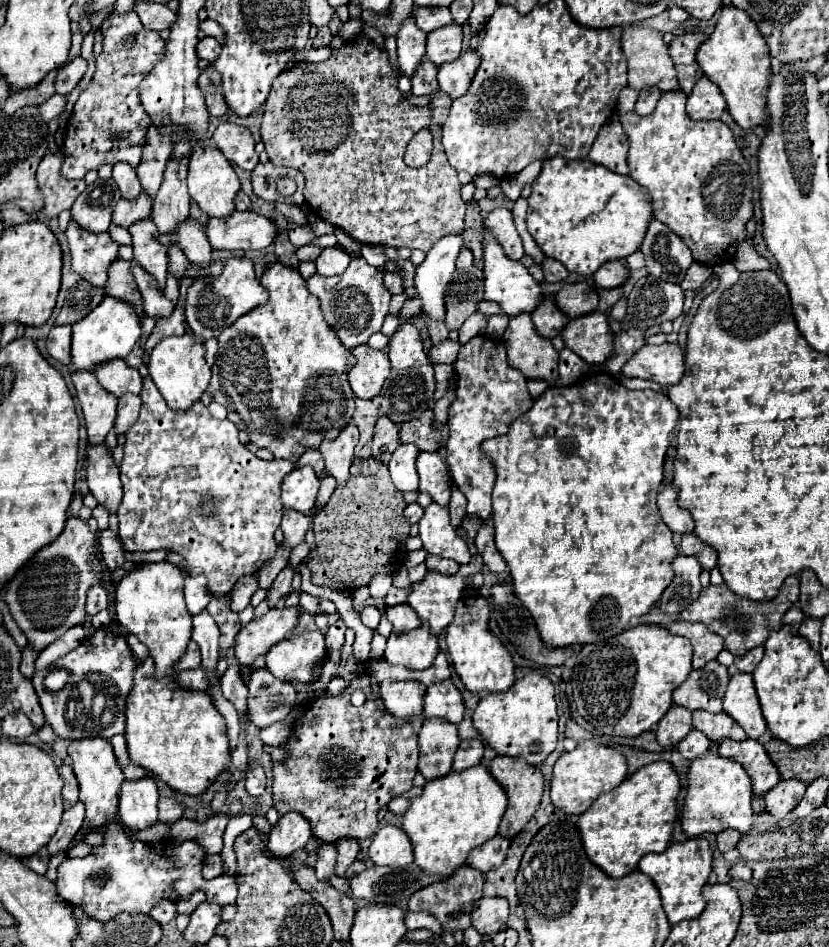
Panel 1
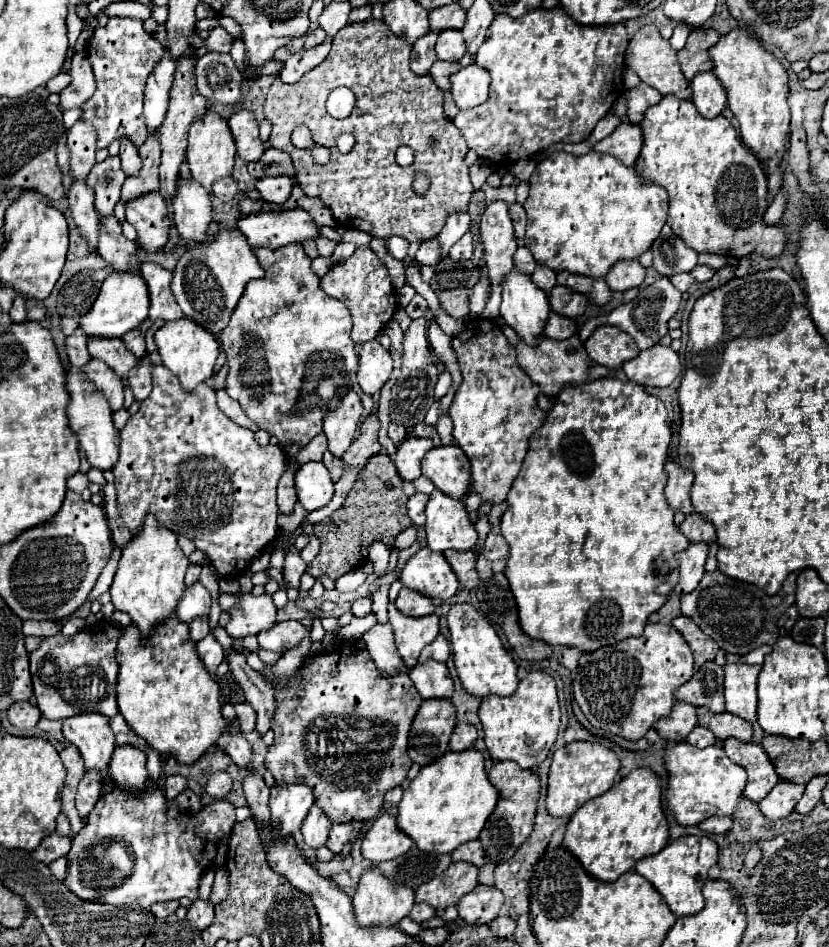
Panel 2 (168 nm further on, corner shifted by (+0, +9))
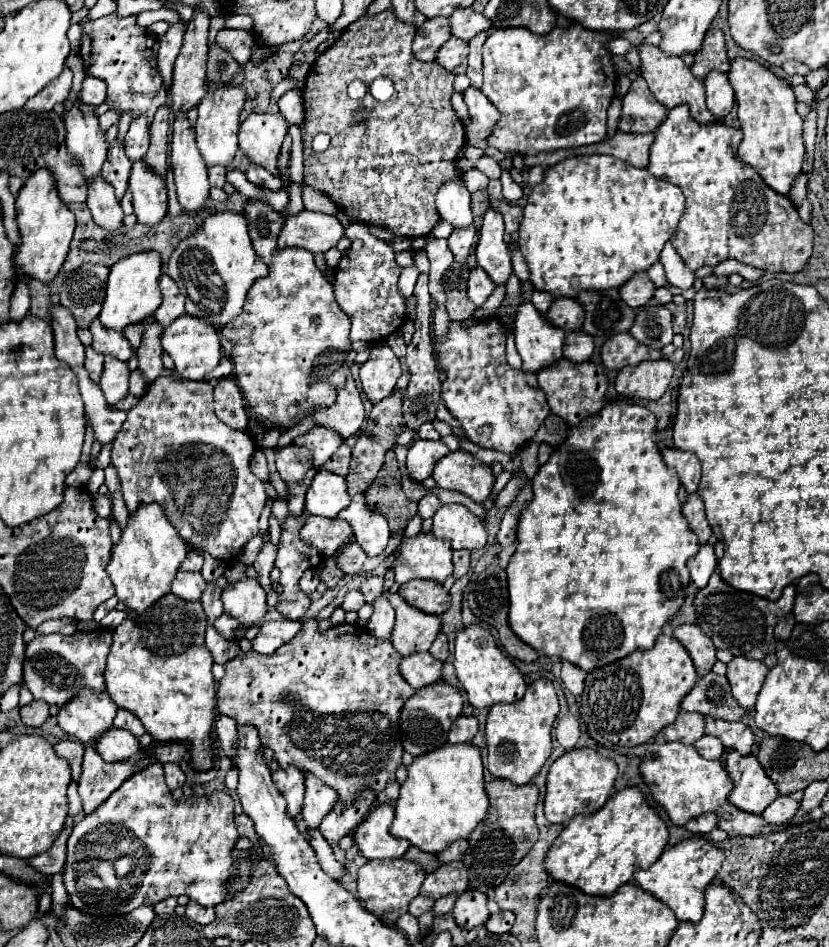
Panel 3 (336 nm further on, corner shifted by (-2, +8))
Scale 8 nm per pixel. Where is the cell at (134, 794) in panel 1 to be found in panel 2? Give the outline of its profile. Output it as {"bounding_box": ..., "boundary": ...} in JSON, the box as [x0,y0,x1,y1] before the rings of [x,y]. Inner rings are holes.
{"bounding_box":[109,746,149,790],"boundary":[[[115,746],[109,762],[109,774],[119,788],[141,790],[147,786],[149,774],[145,770],[145,752],[135,746]]]}

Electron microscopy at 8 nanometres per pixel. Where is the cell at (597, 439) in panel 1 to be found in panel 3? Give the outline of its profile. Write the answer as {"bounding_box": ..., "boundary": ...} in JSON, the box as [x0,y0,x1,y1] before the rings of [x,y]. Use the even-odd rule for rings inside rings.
{"bounding_box":[507,399,699,671],"boundary":[[[613,399],[605,401],[603,409],[587,415],[579,425],[569,427],[567,439],[555,447],[549,461],[539,467],[537,475],[533,477],[533,499],[525,503],[519,525],[517,525],[517,551],[513,553],[509,565],[507,565],[507,583],[509,583],[509,623],[515,635],[535,647],[539,653],[549,657],[561,657],[563,661],[571,661],[573,665],[581,667],[583,671],[593,671],[595,667],[603,667],[611,661],[617,661],[637,649],[651,649],[657,635],[661,633],[661,627],[679,611],[683,605],[683,599],[687,595],[689,585],[689,571],[685,567],[687,559],[693,557],[699,551],[699,541],[693,531],[689,531],[689,525],[685,517],[681,515],[681,505],[677,499],[679,491],[679,477],[673,469],[667,469],[661,457],[661,449],[655,441],[657,433],[657,415],[649,411],[647,407],[633,403],[629,399]],[[585,503],[595,503],[595,511],[587,515]]]}

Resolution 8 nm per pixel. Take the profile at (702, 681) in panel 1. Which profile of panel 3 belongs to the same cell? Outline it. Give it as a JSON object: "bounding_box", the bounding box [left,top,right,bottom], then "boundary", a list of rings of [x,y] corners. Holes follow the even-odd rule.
{"bounding_box":[681,671,747,721],"boundary":[[[709,671],[697,679],[695,687],[681,701],[683,711],[695,711],[701,715],[711,715],[715,719],[739,721],[747,711],[739,707],[731,695],[729,681],[723,675]]]}

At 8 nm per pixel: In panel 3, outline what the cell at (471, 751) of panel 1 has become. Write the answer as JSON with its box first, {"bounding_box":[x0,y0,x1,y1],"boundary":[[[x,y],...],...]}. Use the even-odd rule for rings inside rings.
{"bounding_box":[449,715,477,745],"boundary":[[[461,715],[451,731],[449,731],[449,743],[457,745],[457,743],[471,743],[471,739],[477,735],[477,719],[475,717],[465,717]]]}

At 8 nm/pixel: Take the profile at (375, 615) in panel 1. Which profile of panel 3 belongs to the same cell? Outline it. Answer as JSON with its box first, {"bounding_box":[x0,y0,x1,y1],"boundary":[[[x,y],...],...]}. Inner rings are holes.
{"bounding_box":[341,591,365,611],"boundary":[[[347,591],[345,601],[343,601],[341,607],[343,607],[345,611],[359,611],[363,605],[365,605],[365,599],[363,599],[361,591]]]}

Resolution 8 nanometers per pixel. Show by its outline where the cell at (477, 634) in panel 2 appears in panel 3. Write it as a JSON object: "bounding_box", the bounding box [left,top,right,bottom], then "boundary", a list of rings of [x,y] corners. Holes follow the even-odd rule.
{"bounding_box":[455,625,527,709],"boundary":[[[469,625],[455,631],[455,673],[467,691],[469,703],[477,709],[493,707],[495,703],[513,703],[523,697],[527,685],[513,661],[501,653],[489,629]]]}

